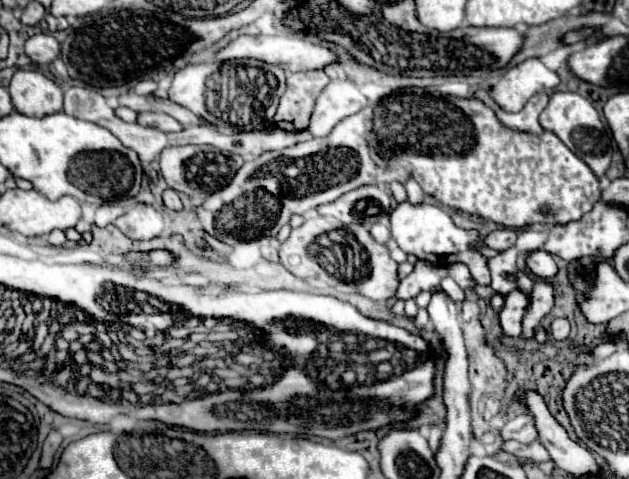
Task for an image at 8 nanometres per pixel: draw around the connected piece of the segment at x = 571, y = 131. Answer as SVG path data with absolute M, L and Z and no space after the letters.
M553 92L549 98L547 108L541 112L539 122L545 130L553 132L573 154L577 154L593 172L597 178L605 176L605 170L611 164L611 140L609 134L599 120L597 110L591 106L587 98L583 98L577 92Z

